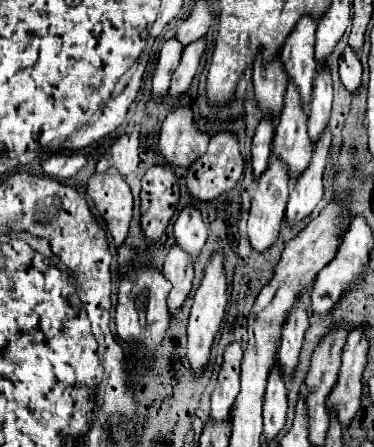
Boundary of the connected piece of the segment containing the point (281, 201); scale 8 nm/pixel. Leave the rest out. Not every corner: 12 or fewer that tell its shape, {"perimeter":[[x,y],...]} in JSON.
{"perimeter":[[271,157],[249,211],[249,241],[265,253],[289,197],[287,169]]}

